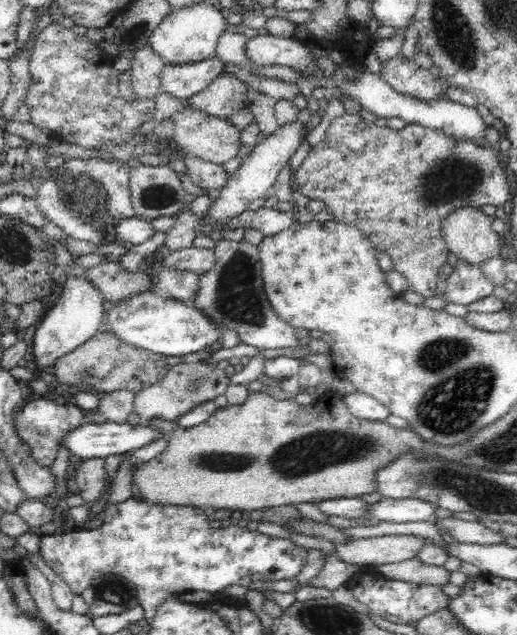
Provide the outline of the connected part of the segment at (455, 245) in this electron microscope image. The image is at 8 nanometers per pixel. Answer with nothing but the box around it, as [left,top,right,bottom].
[441,207,501,267]

